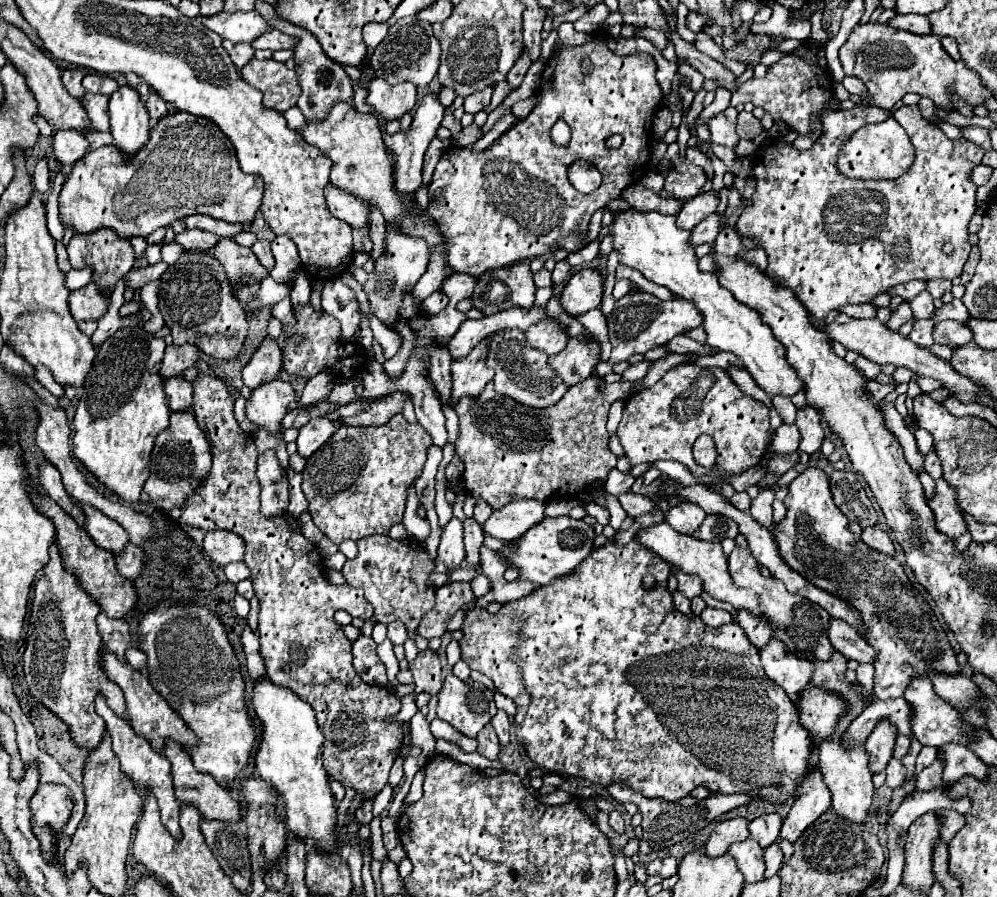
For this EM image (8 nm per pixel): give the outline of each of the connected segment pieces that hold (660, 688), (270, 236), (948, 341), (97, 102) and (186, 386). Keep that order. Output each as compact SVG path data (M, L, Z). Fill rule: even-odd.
M632 540L626 546L618 546L616 542L608 542L602 548L596 548L588 554L586 560L570 574L570 578L554 578L550 586L540 586L528 596L504 604L496 614L488 614L486 610L474 608L468 612L464 624L462 624L462 660L472 668L482 674L486 674L502 692L504 696L512 698L516 704L516 736L518 740L526 746L528 756L532 762L536 762L540 768L548 772L558 772L558 774L568 774L568 776L582 776L588 778L594 784L600 786L610 786L612 782L630 786L630 790L644 794L646 798L664 798L664 800L680 800L688 796L696 786L706 786L712 792L718 794L754 794L770 802L786 802L788 798L794 796L794 788L798 786L800 778L806 774L808 758L812 752L812 738L802 728L798 722L796 706L790 702L786 690L782 690L774 680L766 678L766 672L762 670L758 650L746 642L746 634L738 622L730 622L720 628L710 628L706 626L698 616L690 618L682 612L678 612L672 604L672 596L666 588L670 574L670 564L662 562L652 550L646 550L640 546L636 540ZM646 574L652 574L656 578L656 584L652 588L644 588L642 578ZM514 632L518 634L518 648L520 652L516 654L516 670L498 670L498 646L502 650L512 650L514 656Z
M260 211L257 213L255 219L250 223L250 231L255 233L258 239L272 241L275 238L275 234L266 225Z
M944 320L934 326L934 342L938 342L938 344L958 348L972 340L974 340L972 330L968 330L966 324L960 324L956 320Z
M86 94L84 96L84 108L88 112L88 118L94 126L94 130L108 132L110 130L110 112L108 112L108 96L100 94Z
M170 378L164 382L166 386L166 396L168 396L168 406L172 412L188 412L192 402L194 402L194 388L192 382L182 380L182 378Z

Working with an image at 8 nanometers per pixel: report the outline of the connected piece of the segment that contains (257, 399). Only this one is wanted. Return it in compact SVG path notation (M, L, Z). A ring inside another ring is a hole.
M272 380L256 390L246 404L246 416L258 428L270 432L272 436L282 434L282 418L288 414L288 404L296 400L294 388L286 380Z

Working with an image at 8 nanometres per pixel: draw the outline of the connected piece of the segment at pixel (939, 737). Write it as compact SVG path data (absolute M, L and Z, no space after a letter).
M914 678L914 682L910 682L910 686L904 692L904 698L912 704L914 708L914 718L912 718L912 732L916 734L916 738L926 744L926 746L942 746L948 742L956 742L956 744L968 744L970 742L970 732L972 728L962 724L958 710L952 710L950 704L946 704L942 698L936 696L936 692L932 690L932 682L928 678Z

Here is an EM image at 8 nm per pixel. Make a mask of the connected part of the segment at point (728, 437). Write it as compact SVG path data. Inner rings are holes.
M680 364L668 370L654 386L632 394L624 402L624 414L618 426L618 438L632 466L644 462L656 462L656 460L678 460L696 476L718 476L718 478L738 476L744 474L748 468L758 466L772 442L768 406L744 394L724 368L712 370L712 368L700 368L696 364ZM700 434L714 436L714 444L718 450L718 460L714 470L700 466L692 456L692 446Z

